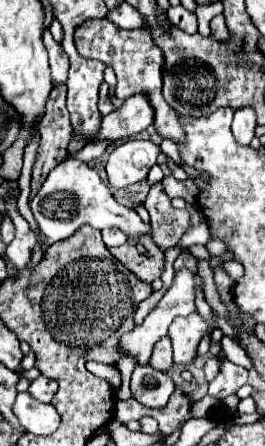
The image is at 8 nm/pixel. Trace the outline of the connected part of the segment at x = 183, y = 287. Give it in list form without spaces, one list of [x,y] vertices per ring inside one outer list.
[[[181,268],[175,272],[175,278],[171,282],[171,286],[165,290],[163,298],[157,302],[157,306],[145,316],[143,324],[135,324],[135,328],[131,332],[125,332],[117,344],[117,350],[121,356],[133,356],[137,366],[147,366],[149,360],[151,360],[151,352],[153,352],[153,346],[163,338],[167,336],[169,332],[169,326],[173,322],[175,316],[189,316],[197,312],[197,306],[195,306],[195,274],[189,270],[189,268]]]

